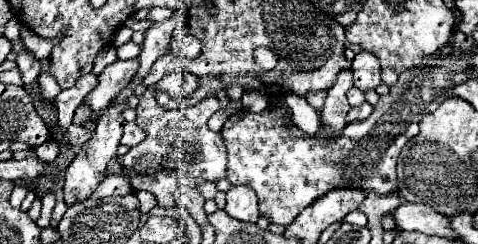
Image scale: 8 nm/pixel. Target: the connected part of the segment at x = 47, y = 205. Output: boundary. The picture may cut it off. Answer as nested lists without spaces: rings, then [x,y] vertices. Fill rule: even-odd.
[[[48,193],[42,198],[42,209],[40,218],[37,220],[36,224],[40,228],[47,228],[50,225],[46,225],[46,221],[50,220],[52,211],[56,205],[56,200],[53,193]]]

